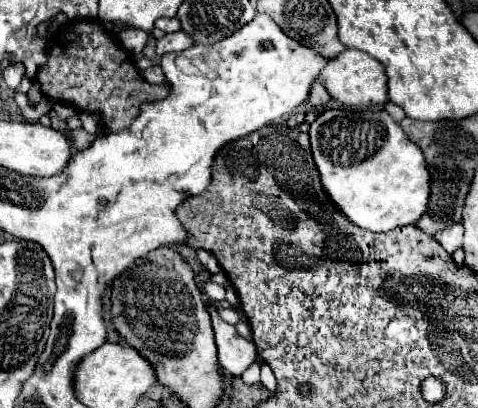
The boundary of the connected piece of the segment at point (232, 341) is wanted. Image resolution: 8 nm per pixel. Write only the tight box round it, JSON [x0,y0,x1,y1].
[205,298,257,376]

